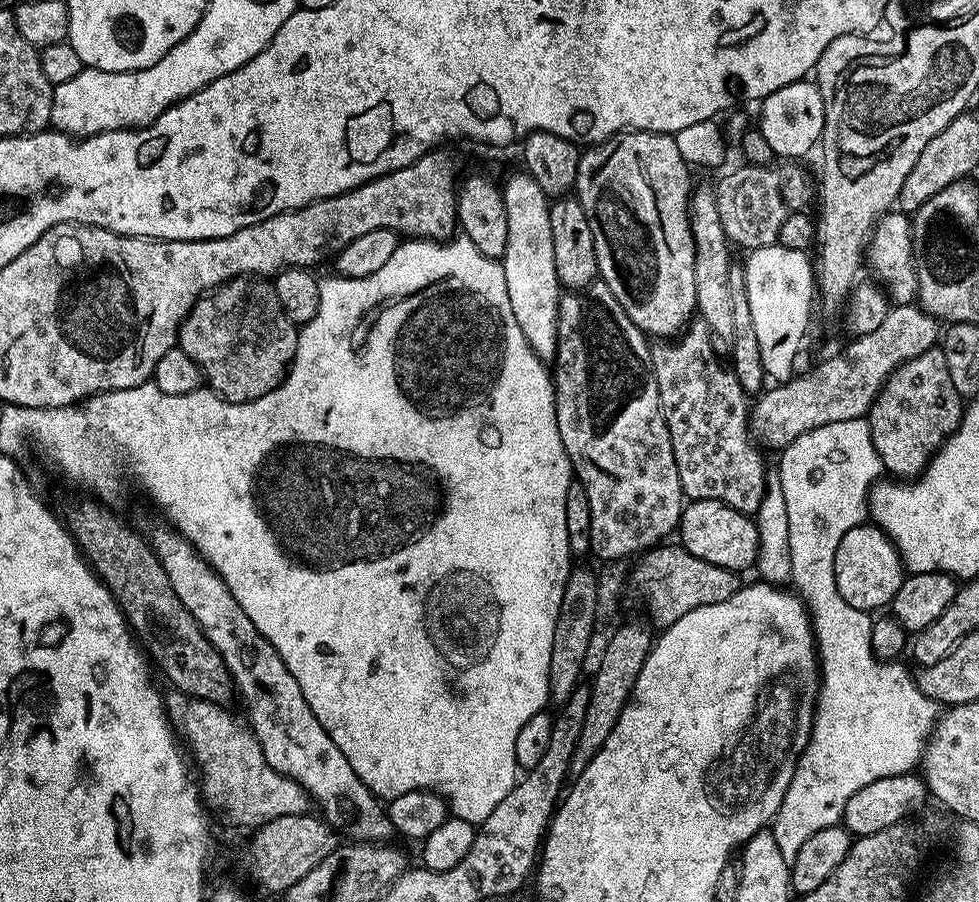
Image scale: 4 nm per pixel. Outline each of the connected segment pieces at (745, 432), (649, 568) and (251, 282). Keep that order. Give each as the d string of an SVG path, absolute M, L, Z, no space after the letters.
M693 319L675 338L668 338L657 344L660 345L655 345L655 347L652 348L652 372L658 382L660 405L664 411L664 420L668 423L668 433L672 439L672 449L674 450L674 460L678 466L678 478L682 482L682 490L684 491L685 497L687 497L689 501L717 500L739 512L755 514L759 510L760 505L762 505L763 494L767 489L768 468L766 467L766 463L764 464L763 454L759 452L761 449L754 443L754 436L750 431L749 393L745 392L740 384L740 380L736 377L736 373L732 371L731 367L729 367L725 361L724 364L720 361L720 356L716 353L715 346L717 347L717 345L714 343L712 331L708 329L703 319Z
M657 546L646 552L639 560L640 565L630 572L630 580L636 583L636 588L640 591L640 596L644 599L644 604L648 607L648 612L652 615L651 623L660 624L661 629L668 628L682 614L690 614L690 610L698 610L698 606L714 606L714 602L726 602L726 598L734 598L734 594L742 586L742 580L735 572L722 566L714 566L714 562L702 562L702 558L694 558L684 547L664 548L668 546Z
M237 276L219 284L211 292L200 297L190 314L180 325L178 346L197 364L207 387L231 404L250 402L262 398L277 388L288 375L289 367L296 358L297 325L280 308L275 287L267 279L254 276Z

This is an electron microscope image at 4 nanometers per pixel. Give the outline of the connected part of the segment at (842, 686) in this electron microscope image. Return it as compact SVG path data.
M867 419L818 426L794 438L779 456L790 528L791 583L812 618L821 678L812 738L800 755L772 828L782 854L791 862L810 834L843 821L850 798L862 786L870 786L878 778L912 772L915 764L917 767L923 761L928 737L942 708L922 694L915 675L908 673L903 663L876 659L872 649L873 617L838 594L834 578L838 542L842 542L846 530L865 523L872 485L884 472Z

